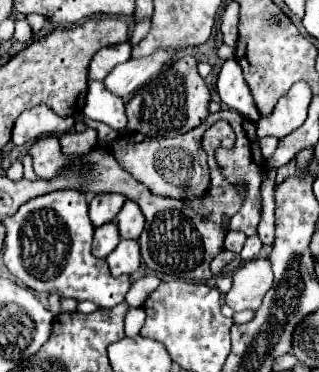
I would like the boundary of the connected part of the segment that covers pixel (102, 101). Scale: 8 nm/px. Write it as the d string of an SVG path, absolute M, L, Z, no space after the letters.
M88 81L88 95L86 95L86 107L82 111L86 117L94 121L102 121L110 125L114 131L126 129L126 113L124 113L124 101L116 97L114 93L108 93L104 89L102 81Z

